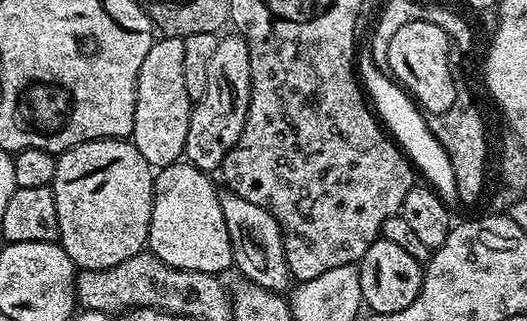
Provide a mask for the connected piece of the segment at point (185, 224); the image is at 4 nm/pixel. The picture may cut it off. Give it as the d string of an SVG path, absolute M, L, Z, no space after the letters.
M187 160L171 162L155 175L152 183L152 219L148 233L147 249L158 260L168 266L206 272L217 276L223 275L227 266L233 265L230 236L226 232L226 220L222 216L222 204L218 186L211 182L209 175Z

